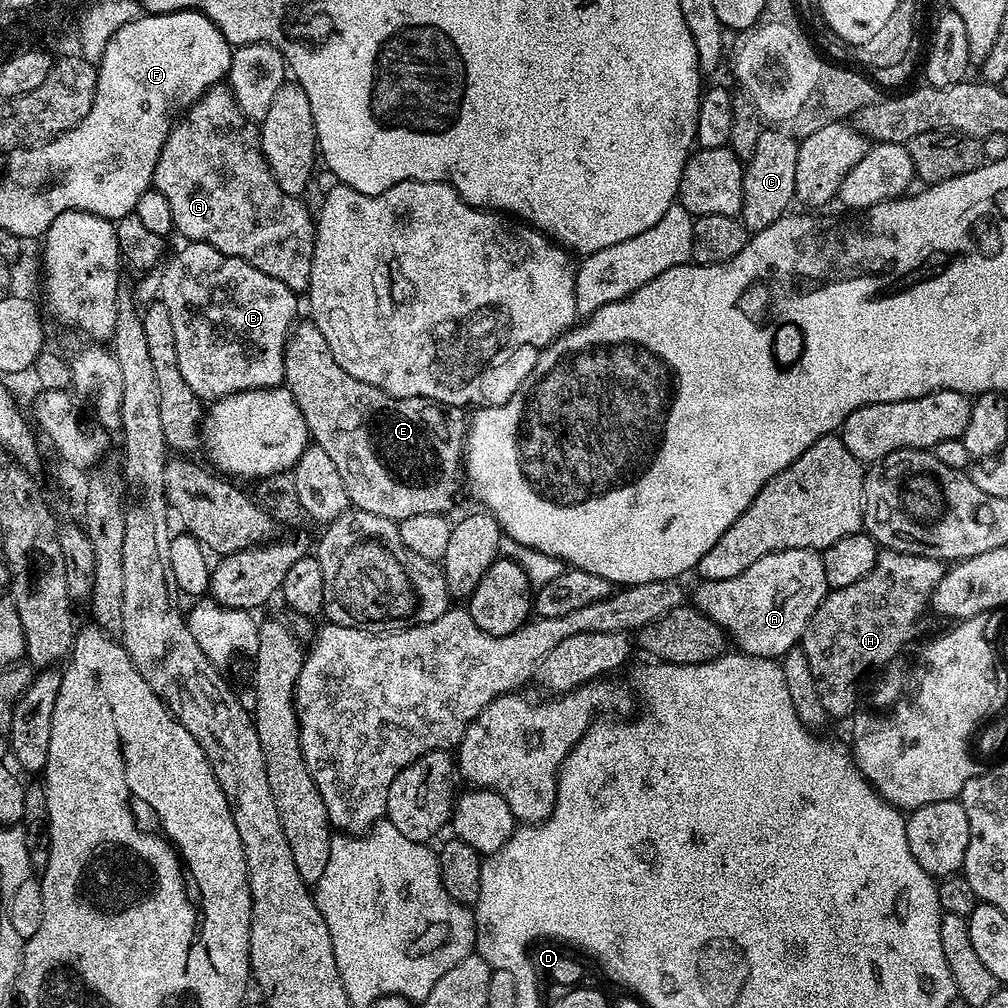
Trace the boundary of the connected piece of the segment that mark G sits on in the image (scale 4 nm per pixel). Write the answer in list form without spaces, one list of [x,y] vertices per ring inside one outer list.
[[[221,82],[207,88],[202,94],[202,98],[198,98],[198,102],[192,104],[192,107],[173,123],[170,134],[162,146],[162,154],[158,154],[158,166],[154,166],[152,187],[160,191],[166,198],[166,202],[170,202],[170,210],[174,214],[174,229],[177,233],[181,232],[185,236],[183,238],[185,241],[214,246],[214,250],[218,250],[227,256],[242,258],[246,262],[250,262],[250,266],[262,270],[262,274],[270,274],[270,278],[278,278],[278,282],[290,286],[292,292],[297,294],[307,293],[308,283],[310,282],[310,262],[312,261],[314,242],[316,241],[316,222],[313,213],[308,213],[307,206],[303,204],[305,201],[301,197],[286,194],[278,186],[274,174],[268,169],[264,152],[260,148],[260,129],[253,121],[242,114],[232,89],[228,87],[227,83]]]

